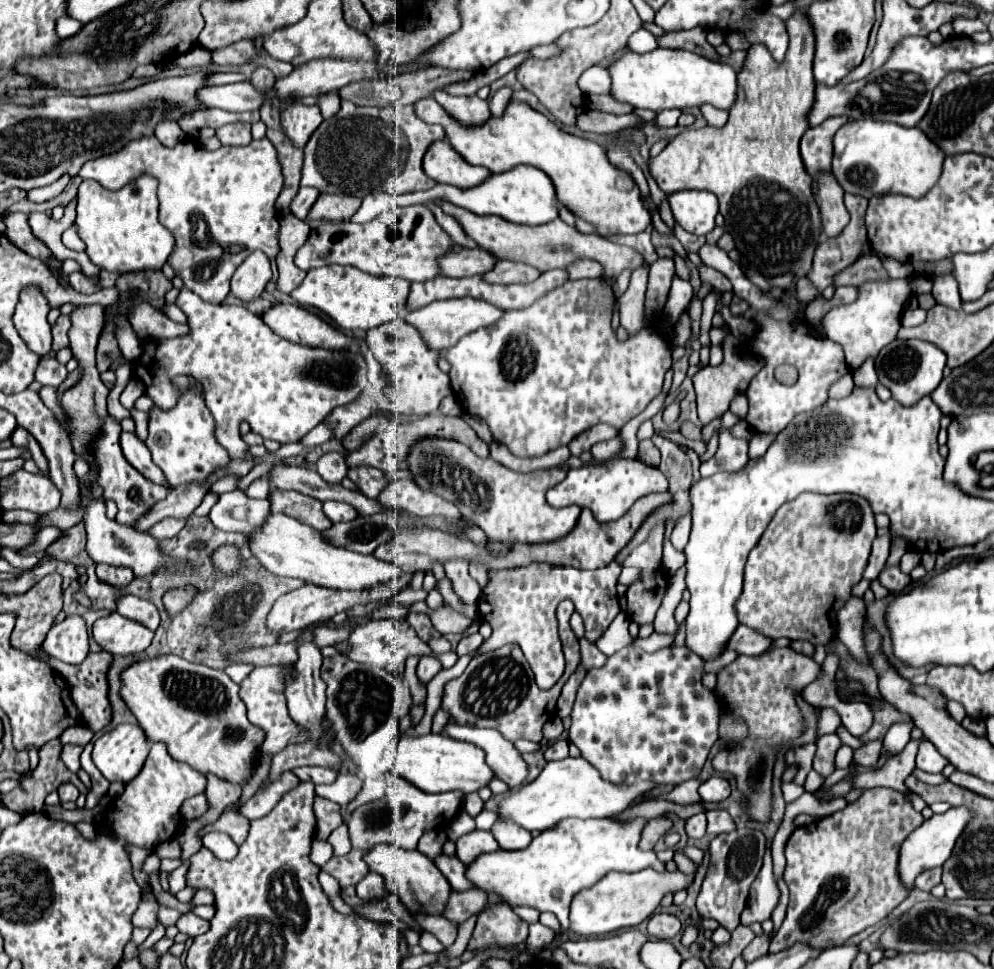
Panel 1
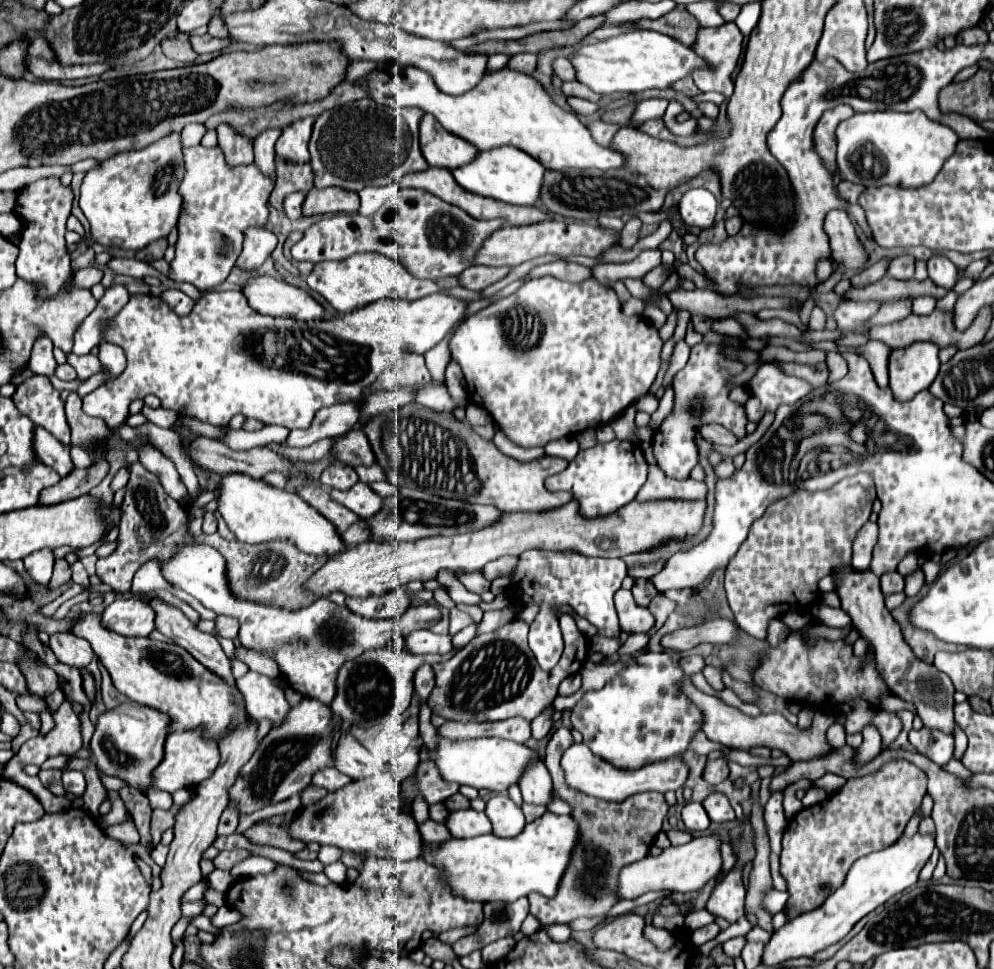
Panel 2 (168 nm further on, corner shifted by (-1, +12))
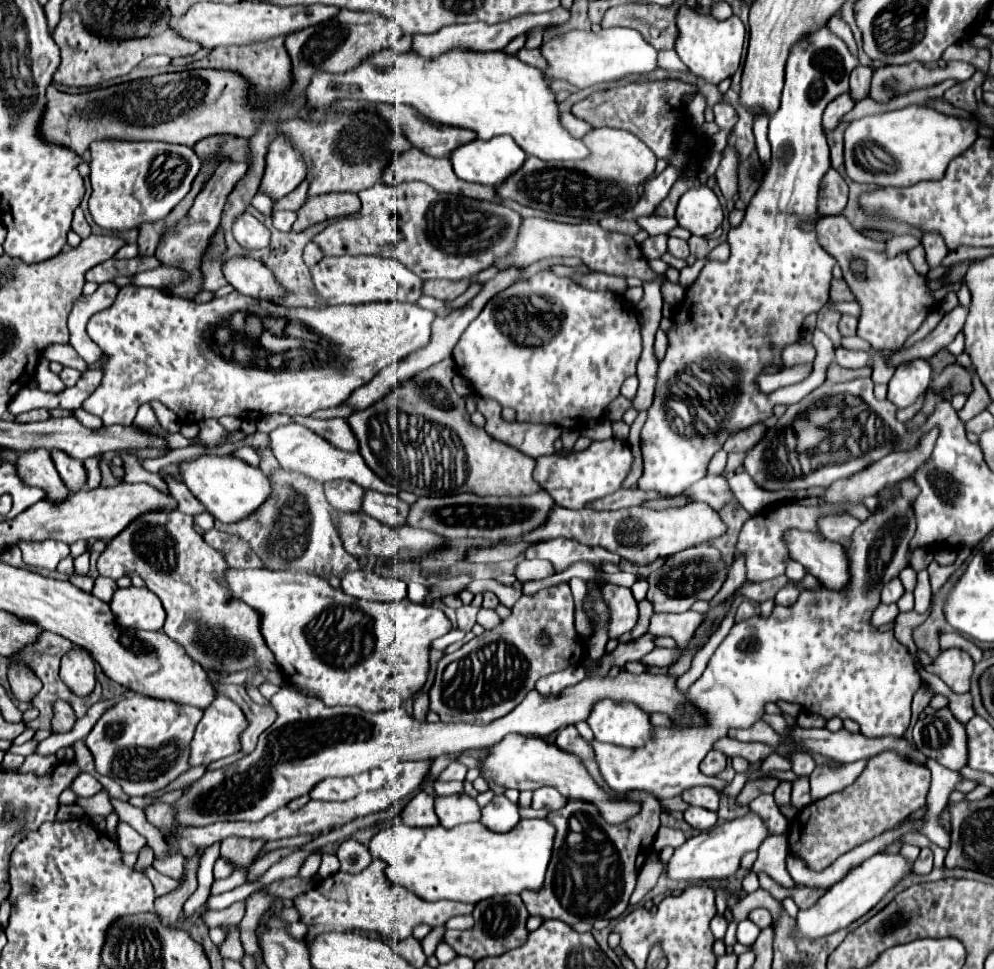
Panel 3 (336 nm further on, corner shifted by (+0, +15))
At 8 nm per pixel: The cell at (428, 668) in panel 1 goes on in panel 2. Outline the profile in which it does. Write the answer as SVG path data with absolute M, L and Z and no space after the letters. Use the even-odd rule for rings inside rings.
M422 664L416 674L414 674L414 690L418 696L422 698L428 698L428 694L432 692L432 686L434 686L434 672L432 672L432 666L430 664Z

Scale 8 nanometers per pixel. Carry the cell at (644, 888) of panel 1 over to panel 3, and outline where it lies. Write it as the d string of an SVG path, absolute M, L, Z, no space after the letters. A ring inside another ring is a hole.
M749 811L747 815L727 821L723 825L717 825L707 833L703 831L703 833L691 837L689 841L685 841L681 847L677 847L673 857L667 863L667 875L675 881L727 879L729 875L733 875L739 869L741 857L749 851L757 851L759 845L765 841L765 837L769 837L767 825L763 823L763 819L757 813Z

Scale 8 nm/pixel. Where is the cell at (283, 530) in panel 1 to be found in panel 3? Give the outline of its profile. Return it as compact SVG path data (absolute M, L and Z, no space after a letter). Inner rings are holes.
M205 453L201 457L181 461L179 475L189 491L207 507L207 511L223 523L235 523L245 519L271 495L269 479L263 475L261 469L255 469L245 461L229 455Z

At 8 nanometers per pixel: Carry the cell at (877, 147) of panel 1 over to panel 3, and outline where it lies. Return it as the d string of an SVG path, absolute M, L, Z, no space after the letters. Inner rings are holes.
M909 105L889 113L861 117L857 121L851 121L845 131L847 175L853 181L875 183L883 187L909 187L919 181L941 179L949 161L969 149L977 137L977 119L943 115L925 105Z

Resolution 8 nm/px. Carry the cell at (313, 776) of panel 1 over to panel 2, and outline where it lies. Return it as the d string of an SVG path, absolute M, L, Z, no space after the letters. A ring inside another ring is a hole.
M322 768L320 772L314 774L314 784L316 786L322 786L322 788L328 788L330 792L336 792L338 788L346 786L348 782L350 782L348 776L344 776L336 768Z

